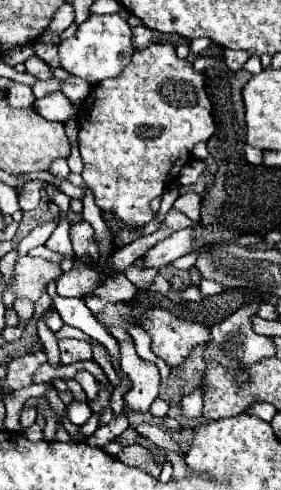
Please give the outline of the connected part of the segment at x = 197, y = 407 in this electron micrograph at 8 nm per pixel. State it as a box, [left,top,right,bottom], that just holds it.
[181,389,203,419]

